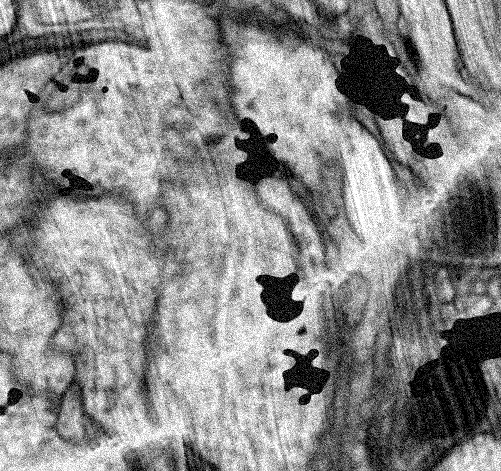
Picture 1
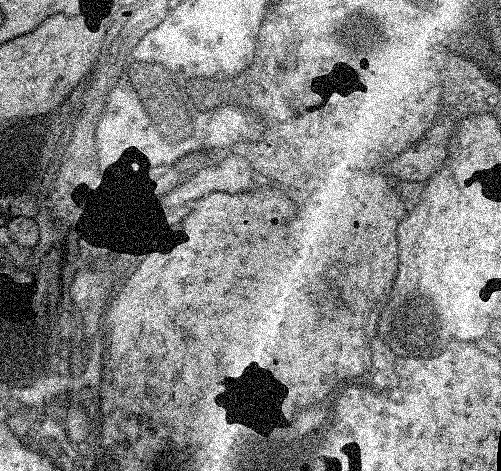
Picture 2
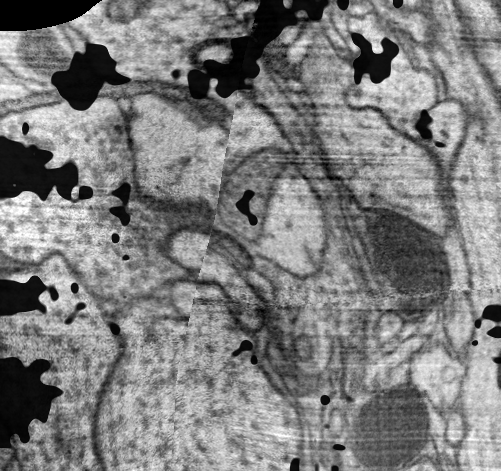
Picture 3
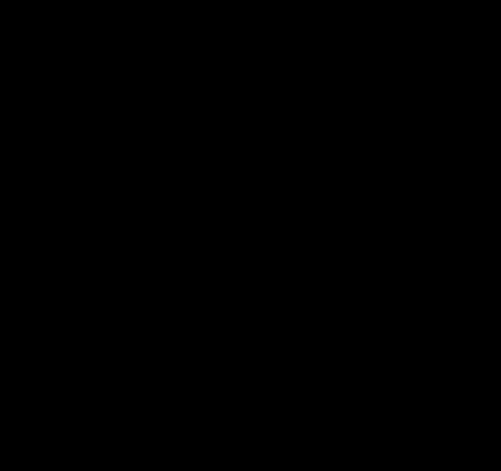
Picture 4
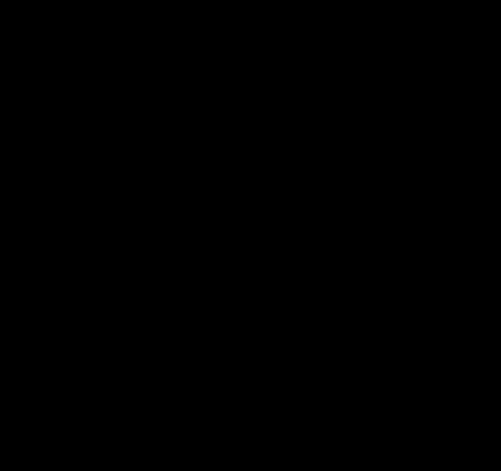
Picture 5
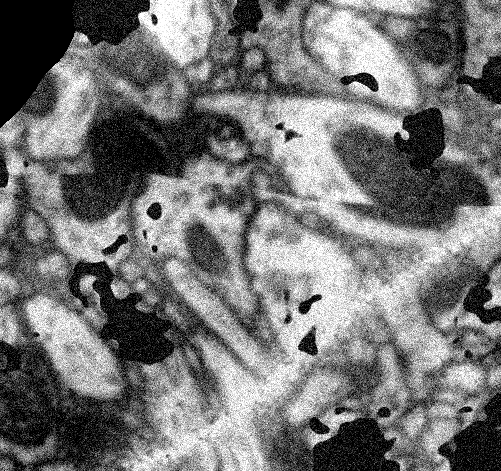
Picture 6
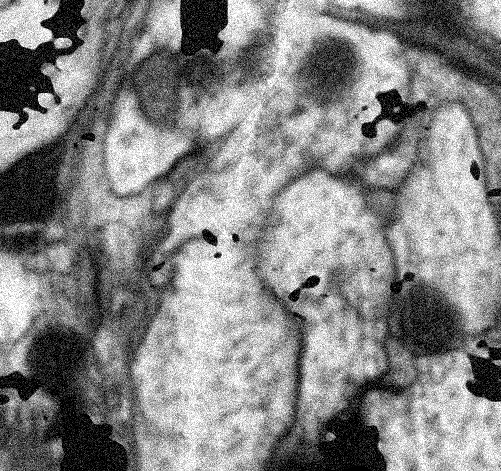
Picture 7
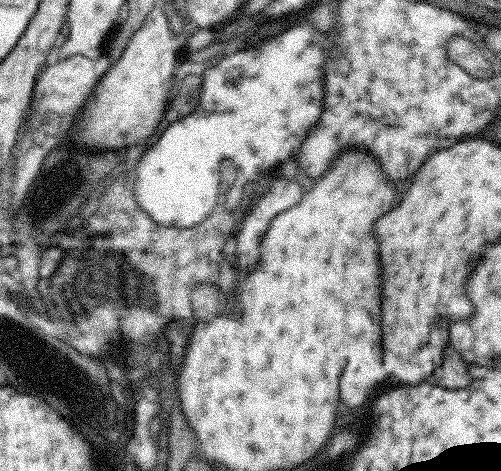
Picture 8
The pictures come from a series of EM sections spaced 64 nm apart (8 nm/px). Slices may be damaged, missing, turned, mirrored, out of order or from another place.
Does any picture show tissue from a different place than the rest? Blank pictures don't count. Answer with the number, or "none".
6

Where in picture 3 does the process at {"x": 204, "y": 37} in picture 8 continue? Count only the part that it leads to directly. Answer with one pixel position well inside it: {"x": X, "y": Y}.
{"x": 295, "y": 54}

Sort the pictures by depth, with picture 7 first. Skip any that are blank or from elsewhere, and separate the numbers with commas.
7, 2, 3, 1, 8

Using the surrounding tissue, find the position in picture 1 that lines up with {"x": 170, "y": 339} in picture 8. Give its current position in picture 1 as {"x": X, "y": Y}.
{"x": 337, "y": 364}

